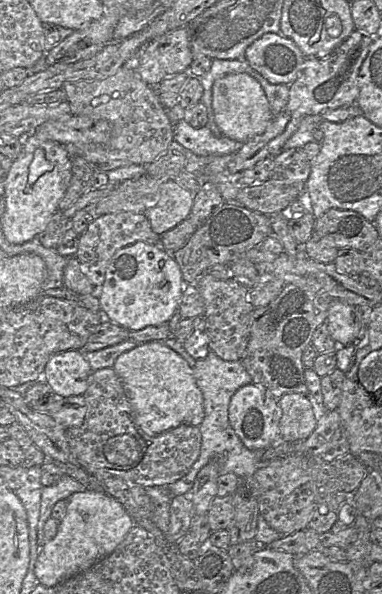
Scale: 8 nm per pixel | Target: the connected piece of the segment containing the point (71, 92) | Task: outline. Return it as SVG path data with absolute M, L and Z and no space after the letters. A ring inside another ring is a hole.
M123 66L114 75L102 80L68 82L61 89L73 115L110 122L112 134L107 146L126 152L132 164L152 163L174 141L174 124L160 101L157 88L144 82L131 66Z

